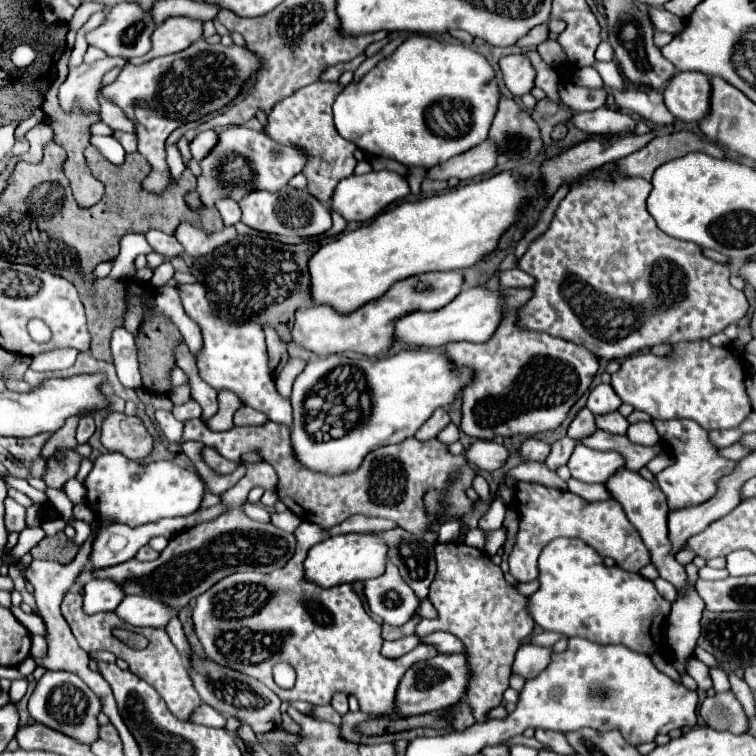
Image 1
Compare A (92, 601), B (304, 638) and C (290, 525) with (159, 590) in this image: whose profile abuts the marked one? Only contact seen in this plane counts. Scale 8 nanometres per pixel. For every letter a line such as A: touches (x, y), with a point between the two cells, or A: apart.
A: touches (111, 579)
B: touches (251, 570)
C: touches (281, 528)

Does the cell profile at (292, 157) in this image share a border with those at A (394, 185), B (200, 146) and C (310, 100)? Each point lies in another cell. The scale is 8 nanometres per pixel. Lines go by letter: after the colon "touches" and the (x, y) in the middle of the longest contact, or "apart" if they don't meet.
A: apart
B: touches (213, 148)
C: touches (291, 145)

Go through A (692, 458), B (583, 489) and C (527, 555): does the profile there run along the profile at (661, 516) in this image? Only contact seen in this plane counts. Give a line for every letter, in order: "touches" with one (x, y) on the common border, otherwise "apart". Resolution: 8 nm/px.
A: touches (664, 494)
B: touches (609, 491)
C: touches (634, 527)

